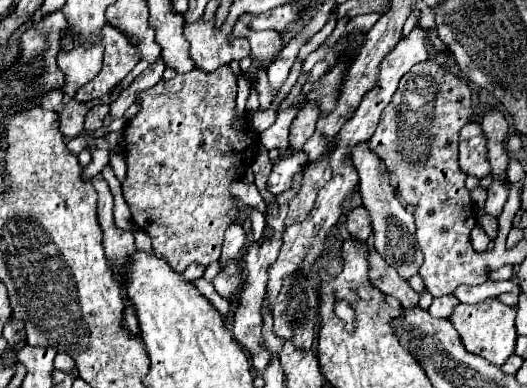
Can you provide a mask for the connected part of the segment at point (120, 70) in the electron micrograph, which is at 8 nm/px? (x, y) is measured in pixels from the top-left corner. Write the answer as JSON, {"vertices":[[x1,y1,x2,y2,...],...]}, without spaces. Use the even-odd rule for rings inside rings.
{"vertices":[[106,24,100,30,100,40,104,46,104,62,102,62,102,70,98,72,98,76,90,82,86,82,86,86,78,88,74,94,76,102,92,102,92,100,100,100,102,96,106,96,116,84,122,82,122,78,136,66,136,62,140,60,138,50,128,42,128,38,112,28,110,24]]}

